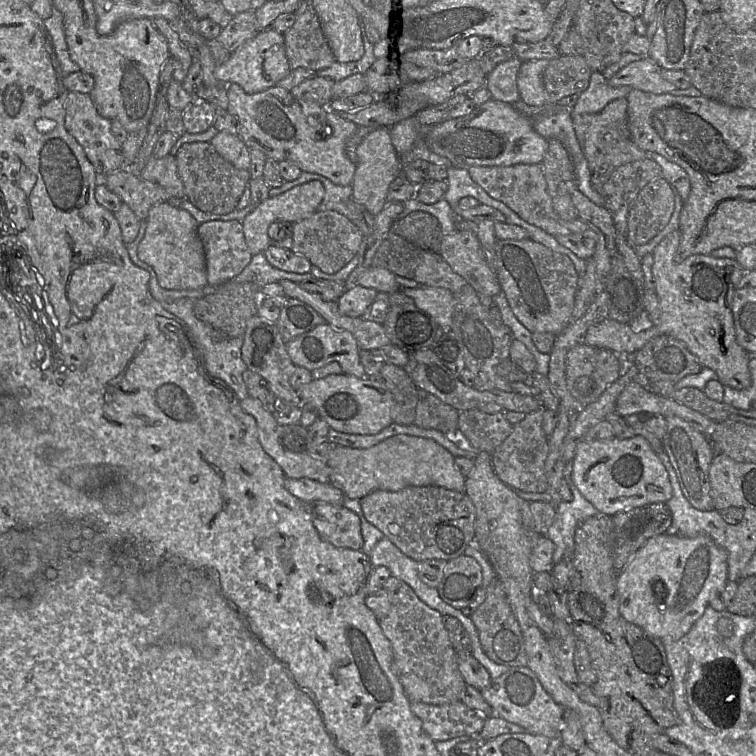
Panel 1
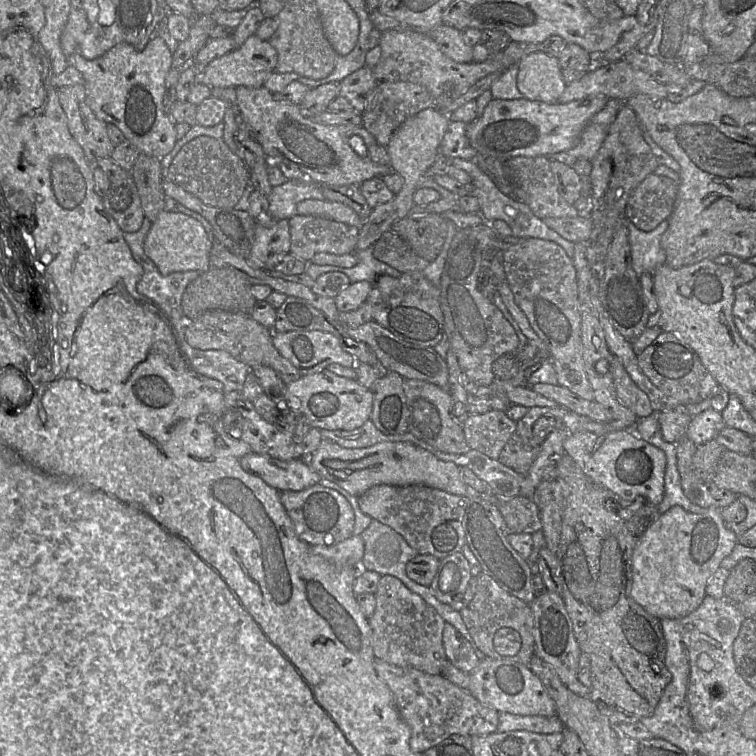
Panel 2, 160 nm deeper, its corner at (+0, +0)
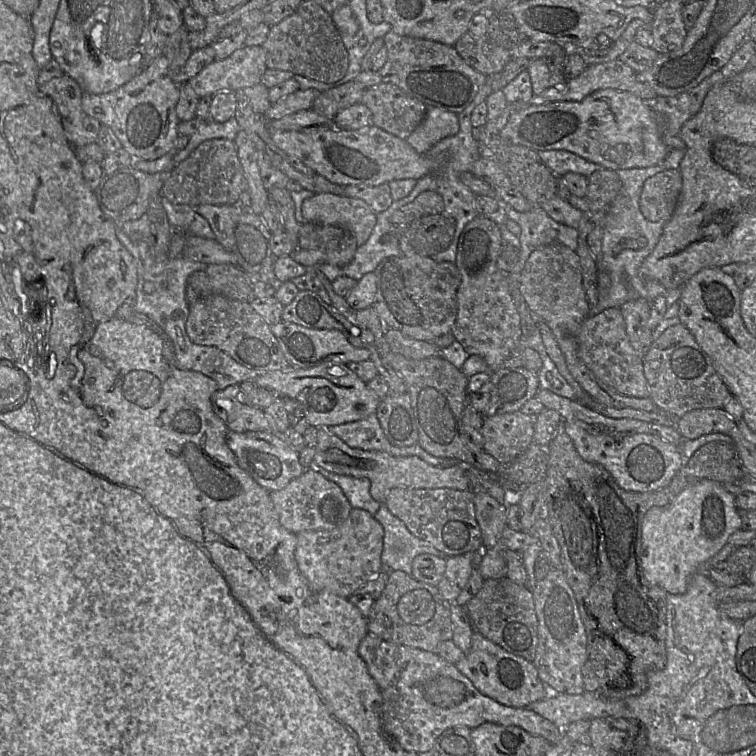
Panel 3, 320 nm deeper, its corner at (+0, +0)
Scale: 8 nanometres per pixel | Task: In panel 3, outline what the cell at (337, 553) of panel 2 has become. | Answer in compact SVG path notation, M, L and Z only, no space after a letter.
M352 508L346 520L334 529L297 534L295 560L299 572L312 590L327 591L348 599L383 571L383 537L383 527L374 516L365 510Z

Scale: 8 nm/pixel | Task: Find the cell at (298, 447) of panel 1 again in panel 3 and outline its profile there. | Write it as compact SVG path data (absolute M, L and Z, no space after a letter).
M231 385L213 395L212 404L216 415L223 420L231 432L272 432L263 409L238 402L239 394L240 397L246 397L239 387L239 385Z

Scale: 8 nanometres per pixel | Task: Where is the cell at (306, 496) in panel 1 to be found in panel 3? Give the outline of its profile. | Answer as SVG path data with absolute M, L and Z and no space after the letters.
M230 431L227 435L227 444L234 453L238 465L268 492L283 489L289 482L300 477L305 470L299 461L298 453L289 447L281 435L277 433L270 431L248 431L244 433Z

